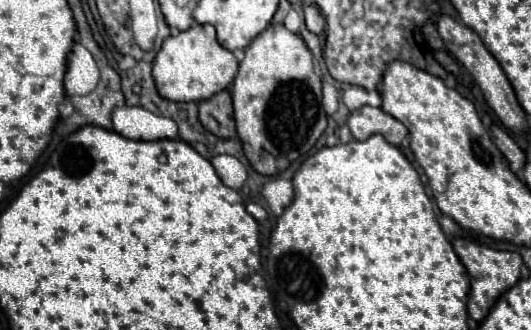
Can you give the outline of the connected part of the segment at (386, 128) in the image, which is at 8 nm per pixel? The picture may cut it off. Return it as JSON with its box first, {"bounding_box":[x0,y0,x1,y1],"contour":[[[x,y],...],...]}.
{"bounding_box":[347,105,409,145],"contour":[[[369,105],[355,109],[349,115],[347,125],[357,141],[365,141],[373,133],[381,133],[391,145],[399,145],[409,133],[407,127],[403,123],[399,123],[395,117],[387,115],[379,107],[369,107]]]}

